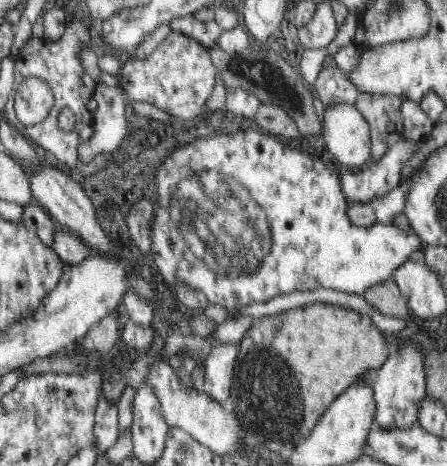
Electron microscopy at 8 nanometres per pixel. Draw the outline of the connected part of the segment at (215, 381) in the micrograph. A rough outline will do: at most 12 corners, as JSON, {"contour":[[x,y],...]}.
{"contour":[[221,343],[203,361],[204,391],[229,406],[237,344]]}

